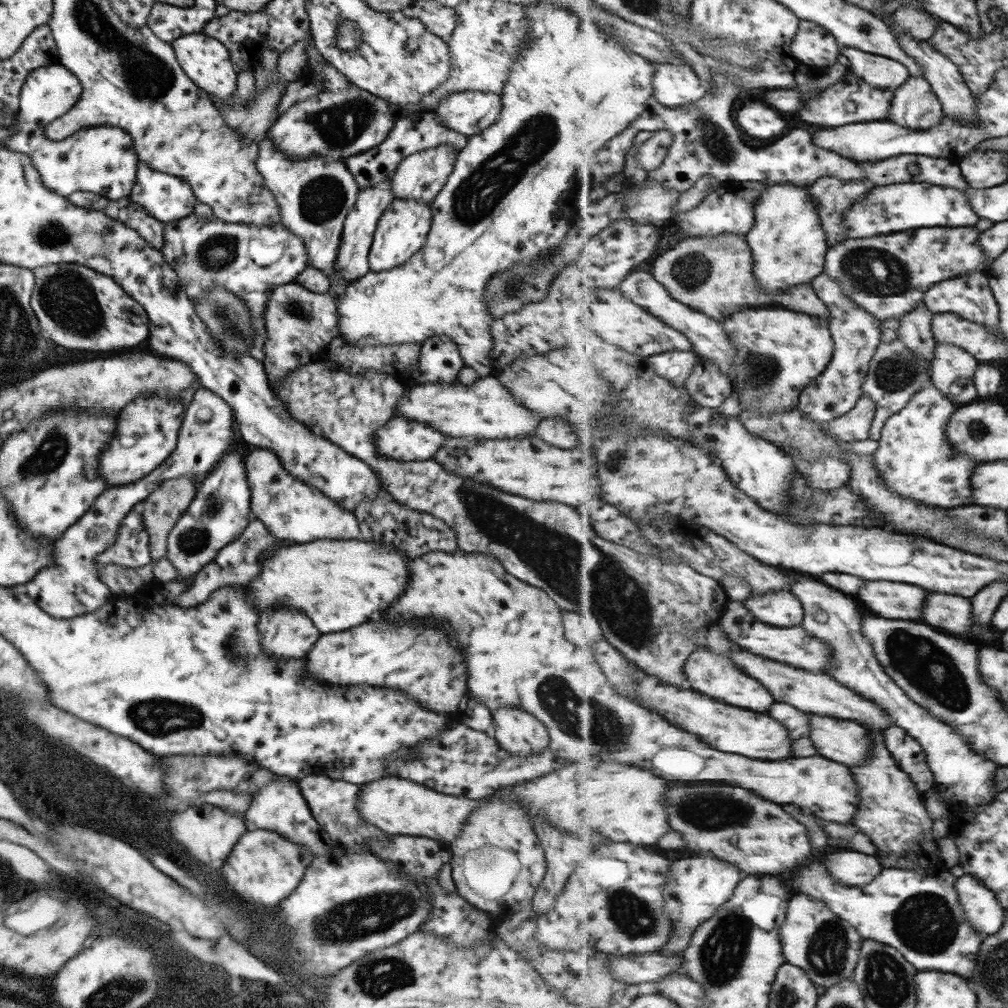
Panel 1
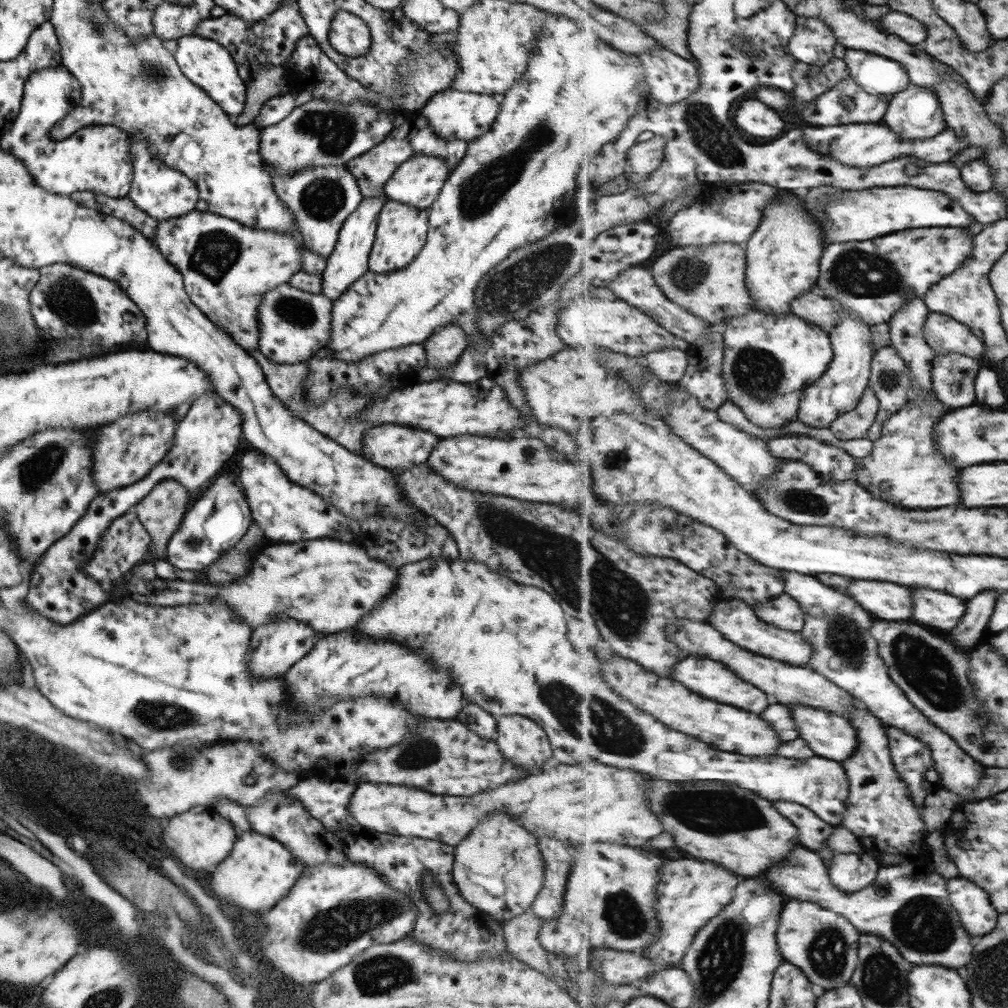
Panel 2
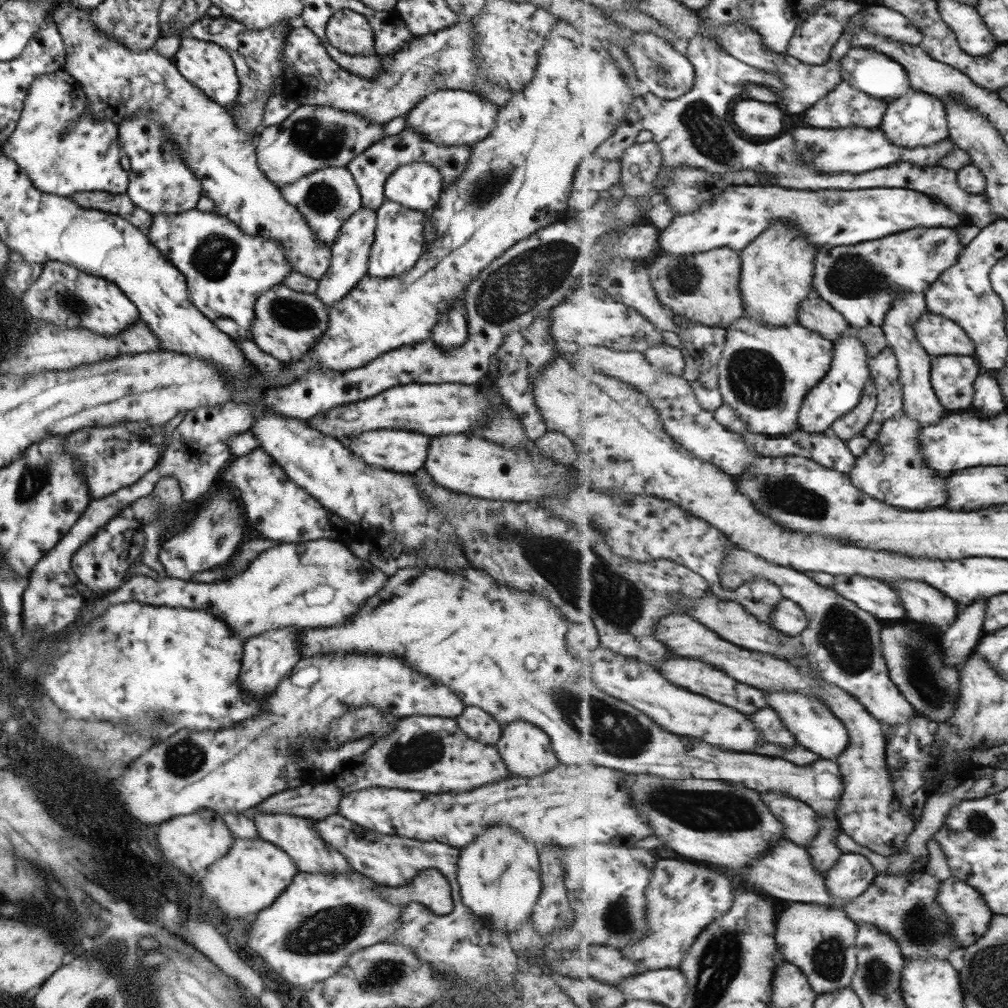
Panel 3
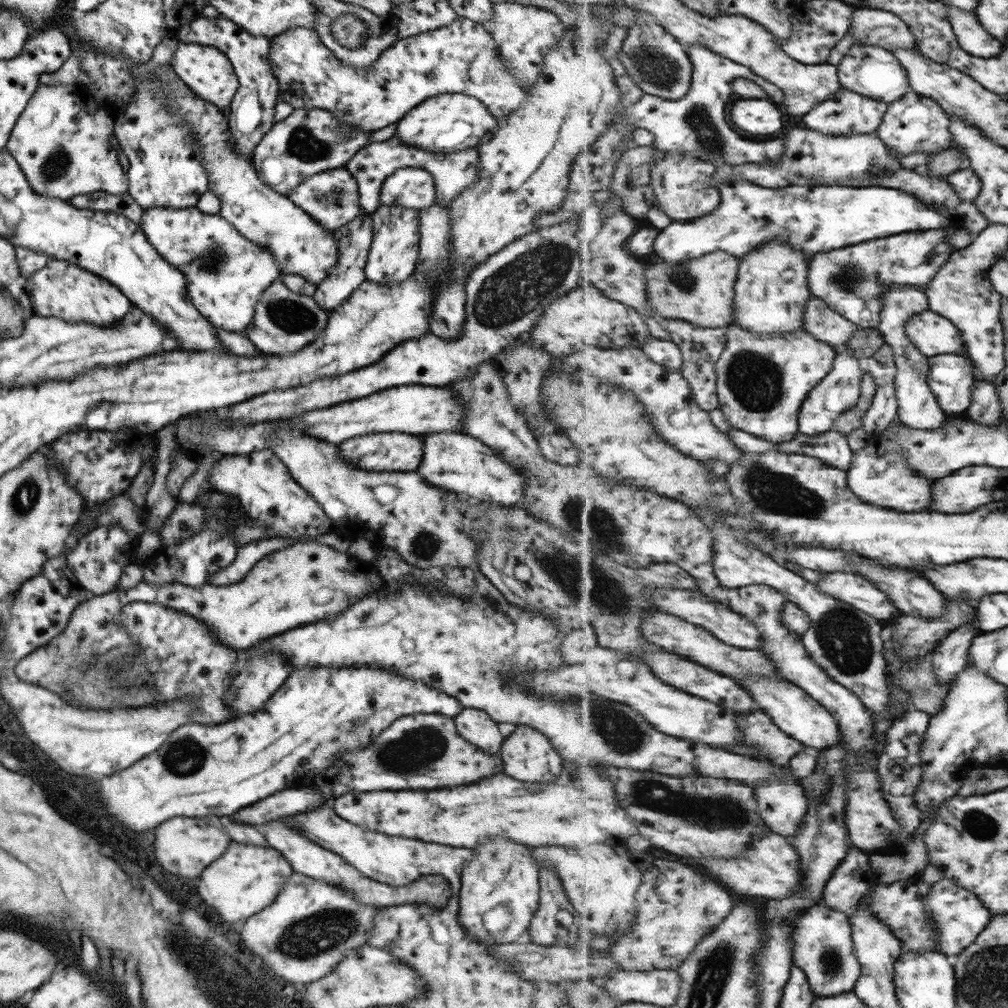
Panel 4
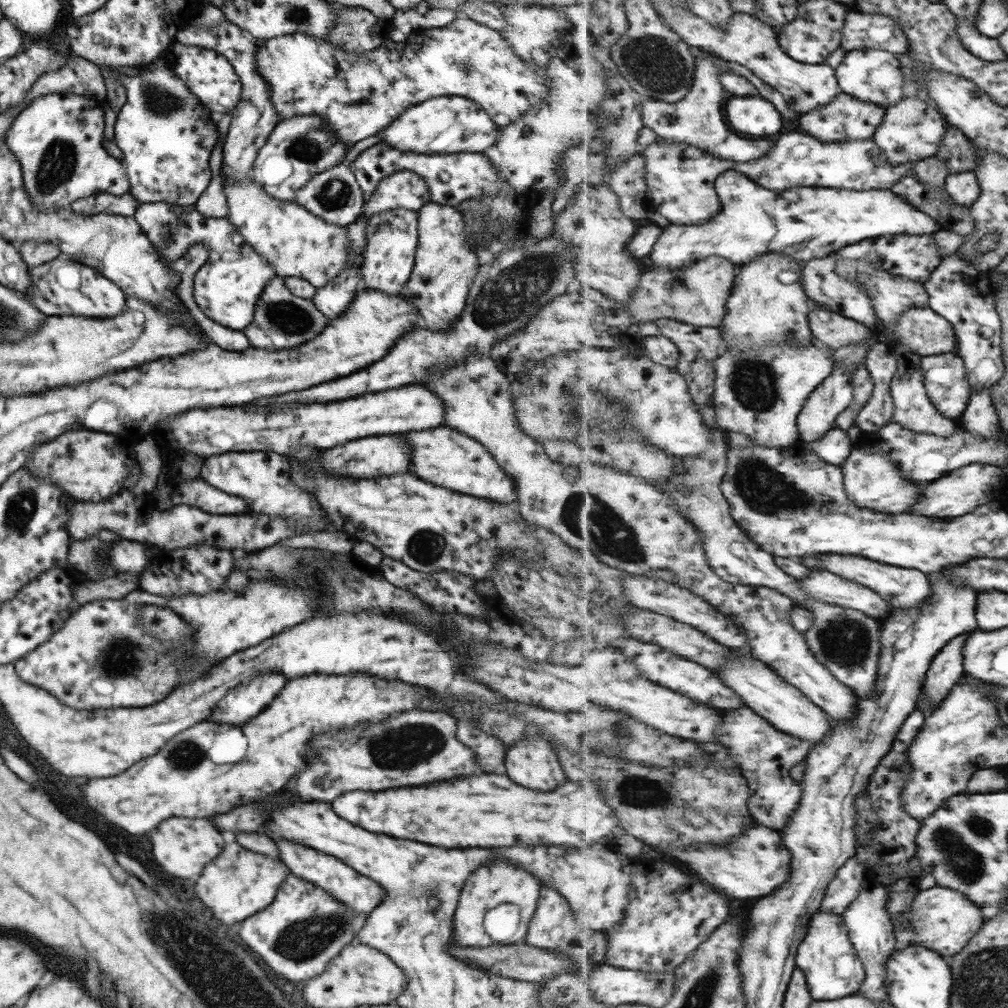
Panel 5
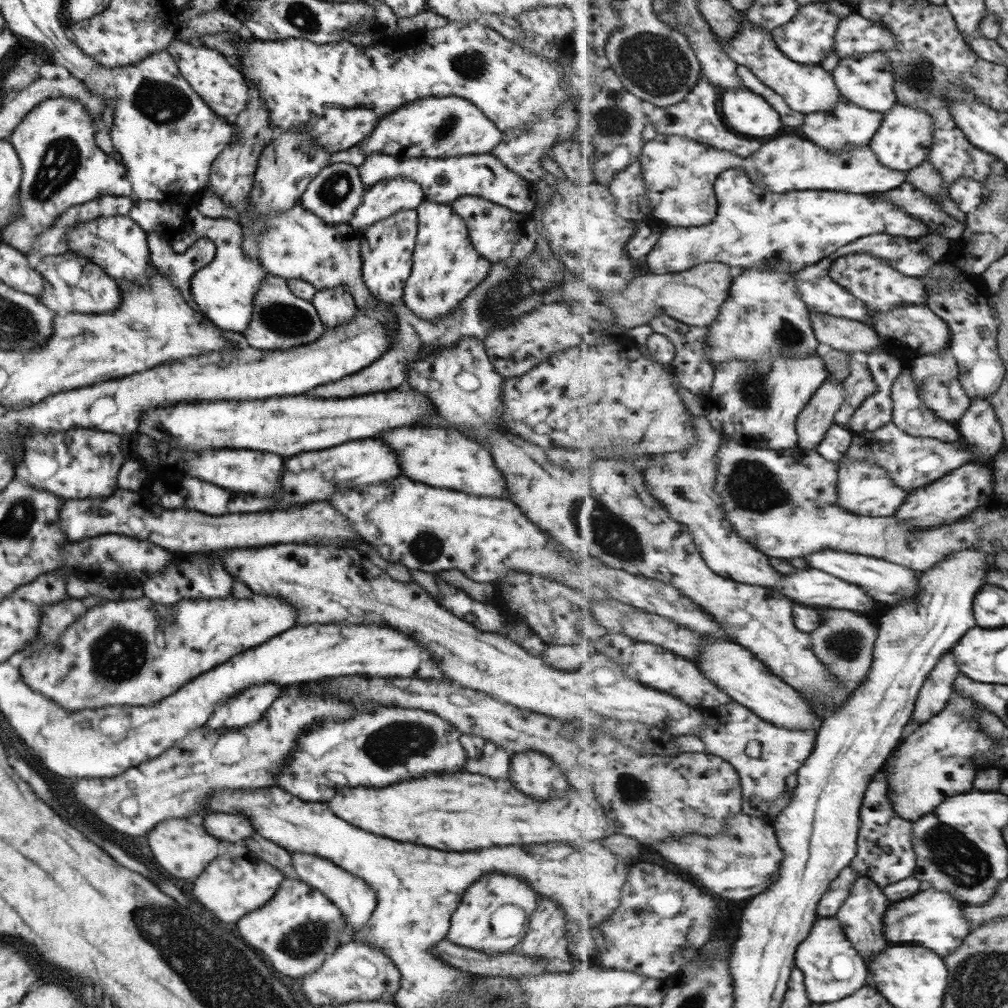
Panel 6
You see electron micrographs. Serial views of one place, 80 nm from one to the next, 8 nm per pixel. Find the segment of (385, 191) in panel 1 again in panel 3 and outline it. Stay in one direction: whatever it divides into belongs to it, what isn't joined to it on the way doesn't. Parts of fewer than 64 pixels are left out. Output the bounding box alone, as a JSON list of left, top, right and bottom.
[314,206,375,306]

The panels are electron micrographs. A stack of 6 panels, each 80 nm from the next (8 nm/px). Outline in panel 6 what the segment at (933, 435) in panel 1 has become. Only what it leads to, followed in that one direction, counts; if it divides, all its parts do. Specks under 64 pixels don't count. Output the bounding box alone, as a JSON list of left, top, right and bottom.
[837,458,909,516]

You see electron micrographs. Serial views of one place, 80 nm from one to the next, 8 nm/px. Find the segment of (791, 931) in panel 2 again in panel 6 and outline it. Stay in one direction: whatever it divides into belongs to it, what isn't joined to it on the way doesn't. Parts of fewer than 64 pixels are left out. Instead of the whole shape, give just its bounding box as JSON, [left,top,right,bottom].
[796,916,870,1005]

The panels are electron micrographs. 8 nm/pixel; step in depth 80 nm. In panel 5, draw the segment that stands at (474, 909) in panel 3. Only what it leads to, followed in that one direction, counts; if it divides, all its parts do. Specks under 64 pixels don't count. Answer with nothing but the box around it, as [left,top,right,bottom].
[452,860,540,947]

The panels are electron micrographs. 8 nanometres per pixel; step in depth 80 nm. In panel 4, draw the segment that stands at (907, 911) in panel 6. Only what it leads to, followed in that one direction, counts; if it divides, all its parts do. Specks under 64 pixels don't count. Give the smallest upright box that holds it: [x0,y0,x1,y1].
[925,879,994,955]

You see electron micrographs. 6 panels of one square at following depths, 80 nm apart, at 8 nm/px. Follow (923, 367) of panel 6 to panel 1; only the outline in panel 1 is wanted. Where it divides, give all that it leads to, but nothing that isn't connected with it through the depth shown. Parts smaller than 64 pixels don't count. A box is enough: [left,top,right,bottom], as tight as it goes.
[931,342,979,405]

